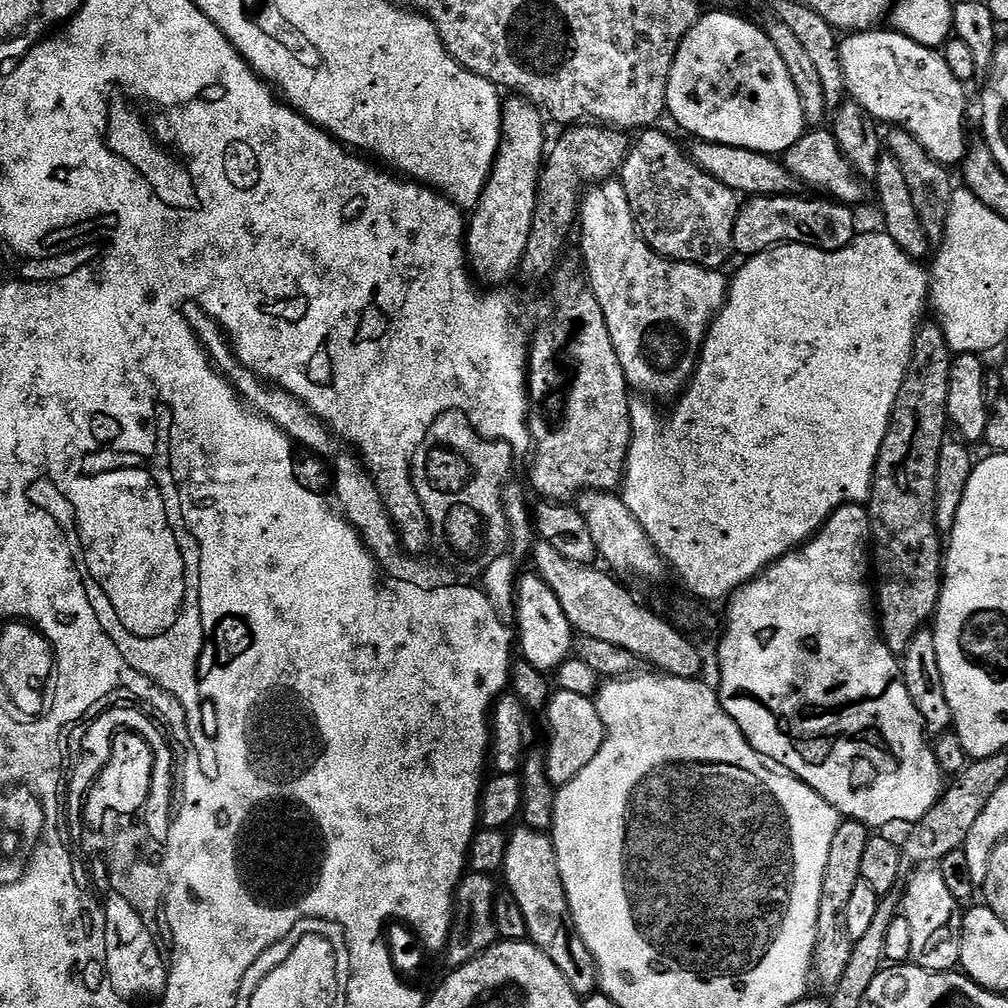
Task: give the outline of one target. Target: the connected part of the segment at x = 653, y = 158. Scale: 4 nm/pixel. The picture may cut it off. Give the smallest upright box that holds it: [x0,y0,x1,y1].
[618,130,741,269]

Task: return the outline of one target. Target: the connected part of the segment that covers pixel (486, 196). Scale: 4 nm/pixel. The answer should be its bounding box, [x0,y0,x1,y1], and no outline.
[466,94,546,286]

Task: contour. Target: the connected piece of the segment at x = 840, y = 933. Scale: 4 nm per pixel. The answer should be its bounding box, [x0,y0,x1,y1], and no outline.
[812,819,869,990]

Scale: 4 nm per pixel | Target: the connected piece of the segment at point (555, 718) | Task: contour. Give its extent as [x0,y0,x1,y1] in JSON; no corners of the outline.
[544,689,605,787]

